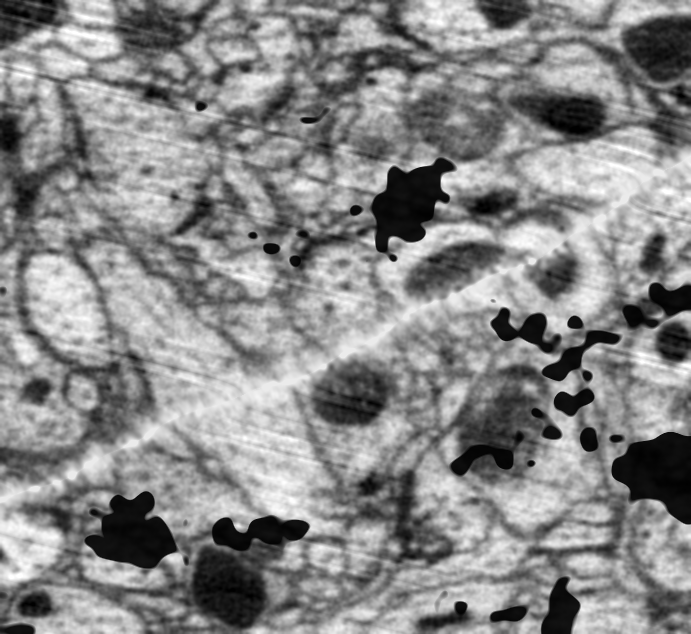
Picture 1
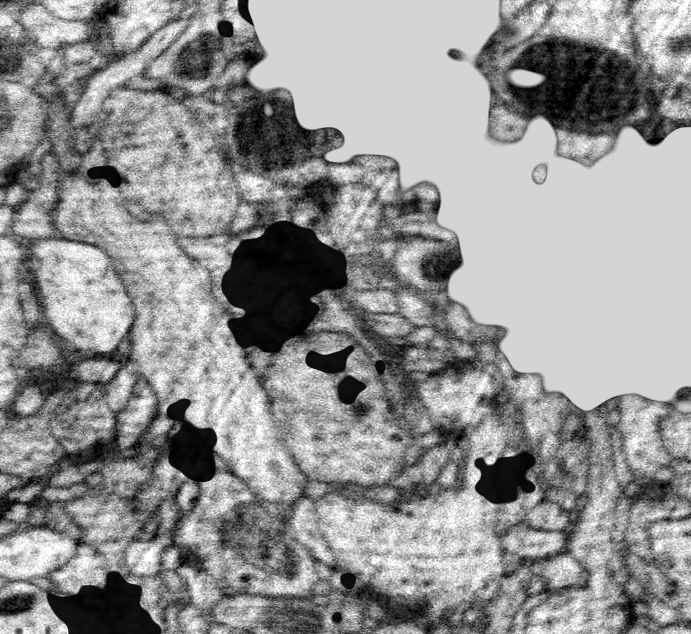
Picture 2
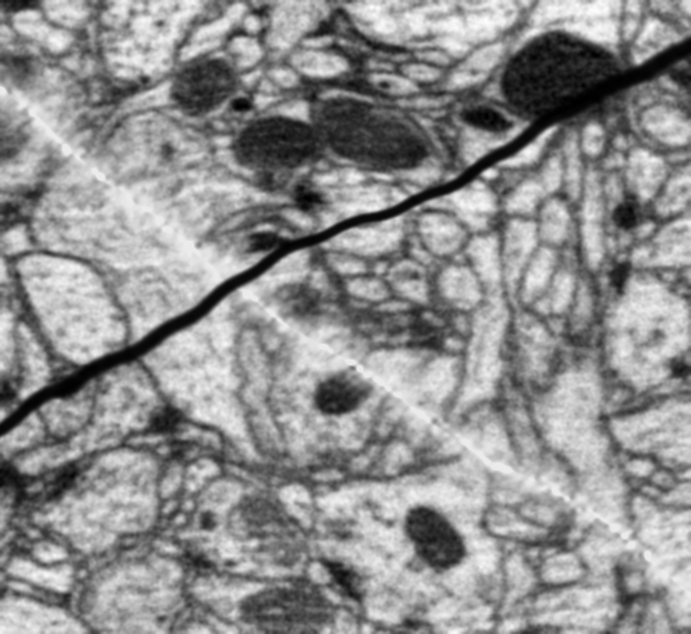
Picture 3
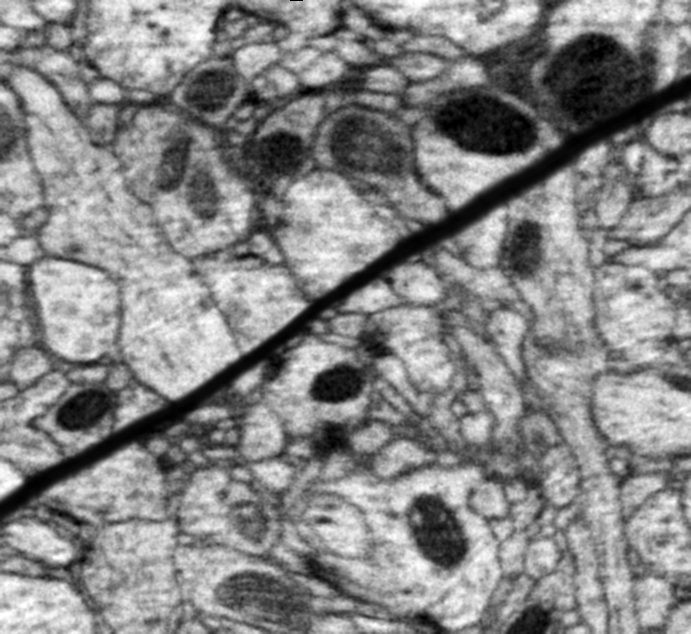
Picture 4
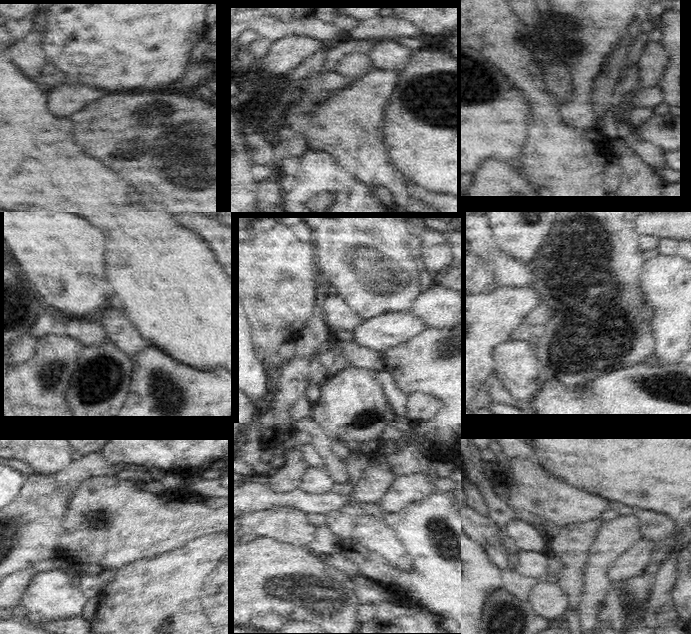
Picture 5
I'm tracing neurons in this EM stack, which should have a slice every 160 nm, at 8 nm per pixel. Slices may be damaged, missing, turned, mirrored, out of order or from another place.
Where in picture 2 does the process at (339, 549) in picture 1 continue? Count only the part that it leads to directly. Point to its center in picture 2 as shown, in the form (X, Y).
(305, 523)

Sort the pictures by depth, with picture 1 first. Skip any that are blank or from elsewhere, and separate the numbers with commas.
1, 2, 3, 4, 5

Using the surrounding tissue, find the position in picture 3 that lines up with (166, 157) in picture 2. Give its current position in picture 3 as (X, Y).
(161, 170)

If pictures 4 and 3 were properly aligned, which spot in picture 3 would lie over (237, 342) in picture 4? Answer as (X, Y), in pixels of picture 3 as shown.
(231, 301)

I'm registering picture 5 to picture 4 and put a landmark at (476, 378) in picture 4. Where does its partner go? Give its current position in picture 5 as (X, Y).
(494, 398)

